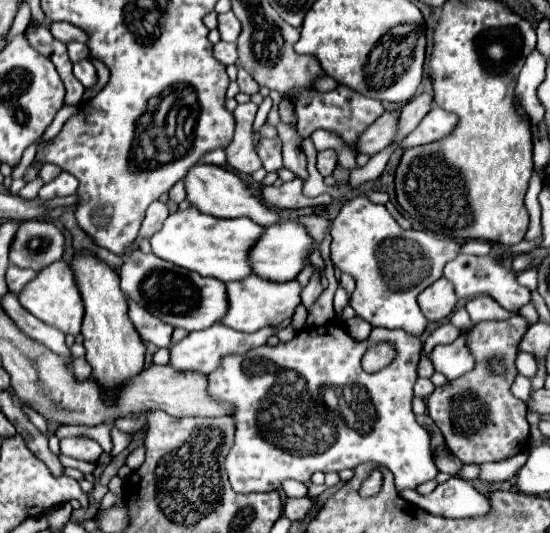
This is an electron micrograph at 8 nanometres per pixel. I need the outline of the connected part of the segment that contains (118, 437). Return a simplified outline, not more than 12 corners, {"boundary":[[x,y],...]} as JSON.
{"boundary":[[111,428],[113,436],[113,452],[119,452],[129,446],[131,434]]}

